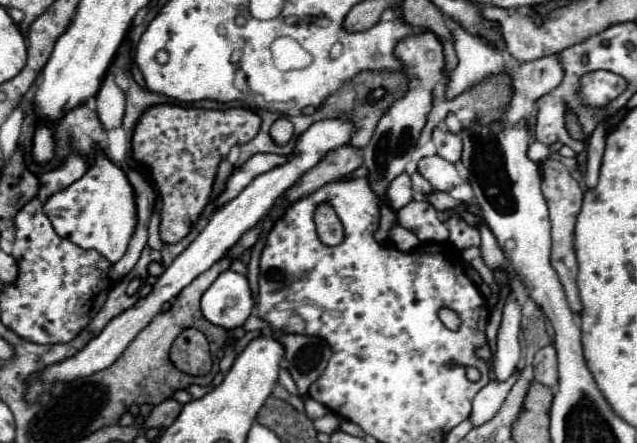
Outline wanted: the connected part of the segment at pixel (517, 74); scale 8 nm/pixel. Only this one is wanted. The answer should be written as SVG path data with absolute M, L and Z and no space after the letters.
M544 56L532 62L518 62L510 70L512 90L522 92L530 100L538 100L562 82L562 66L558 56Z

